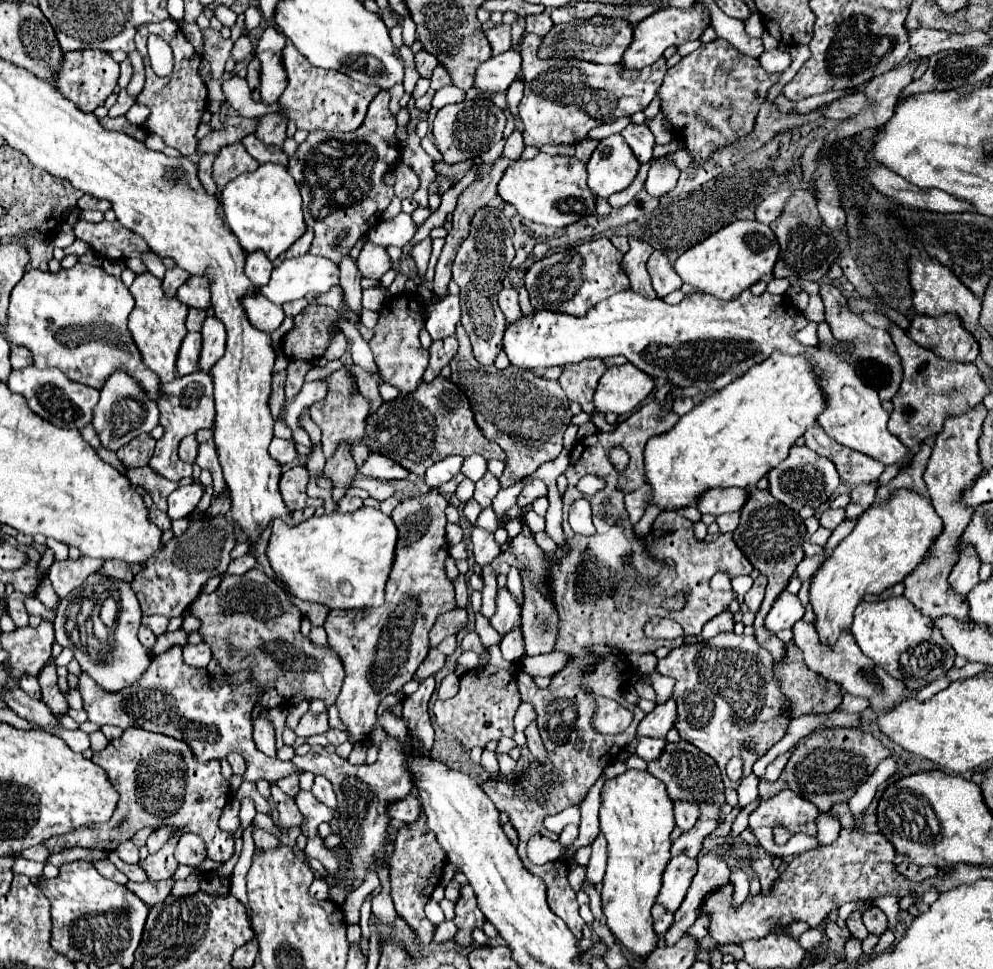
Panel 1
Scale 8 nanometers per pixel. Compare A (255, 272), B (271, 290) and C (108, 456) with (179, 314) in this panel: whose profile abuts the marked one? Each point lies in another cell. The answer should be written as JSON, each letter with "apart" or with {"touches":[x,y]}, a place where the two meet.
{"A":"apart","B":"apart","C":"apart"}

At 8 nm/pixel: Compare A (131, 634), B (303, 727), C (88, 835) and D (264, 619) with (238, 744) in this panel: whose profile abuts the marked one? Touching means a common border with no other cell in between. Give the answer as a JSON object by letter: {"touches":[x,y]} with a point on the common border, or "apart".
{"A":{"touches":[124,688]},"B":"apart","C":{"touches":[174,738]},"D":{"touches":[250,681]}}

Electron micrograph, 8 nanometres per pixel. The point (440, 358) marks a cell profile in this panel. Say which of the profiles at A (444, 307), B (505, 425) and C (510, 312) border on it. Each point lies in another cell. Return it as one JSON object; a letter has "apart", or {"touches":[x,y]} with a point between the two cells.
{"A":{"touches":[444,338]},"B":{"touches":[457,349]},"C":"apart"}

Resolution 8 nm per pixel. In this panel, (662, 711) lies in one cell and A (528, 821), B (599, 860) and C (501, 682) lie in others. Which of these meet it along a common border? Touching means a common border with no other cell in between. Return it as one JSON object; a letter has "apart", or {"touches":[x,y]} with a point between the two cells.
{"A":{"touches":[638,724]},"B":"apart","C":"apart"}

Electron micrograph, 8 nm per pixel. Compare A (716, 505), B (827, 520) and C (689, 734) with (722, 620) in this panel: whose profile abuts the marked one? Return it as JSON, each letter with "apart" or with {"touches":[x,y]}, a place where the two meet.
{"A":"apart","B":"apart","C":{"touches":[708,639]}}

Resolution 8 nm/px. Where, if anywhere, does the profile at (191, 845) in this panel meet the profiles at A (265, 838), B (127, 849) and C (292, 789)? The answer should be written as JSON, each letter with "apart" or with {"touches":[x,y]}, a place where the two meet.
{"A":"apart","B":"apart","C":"apart"}

